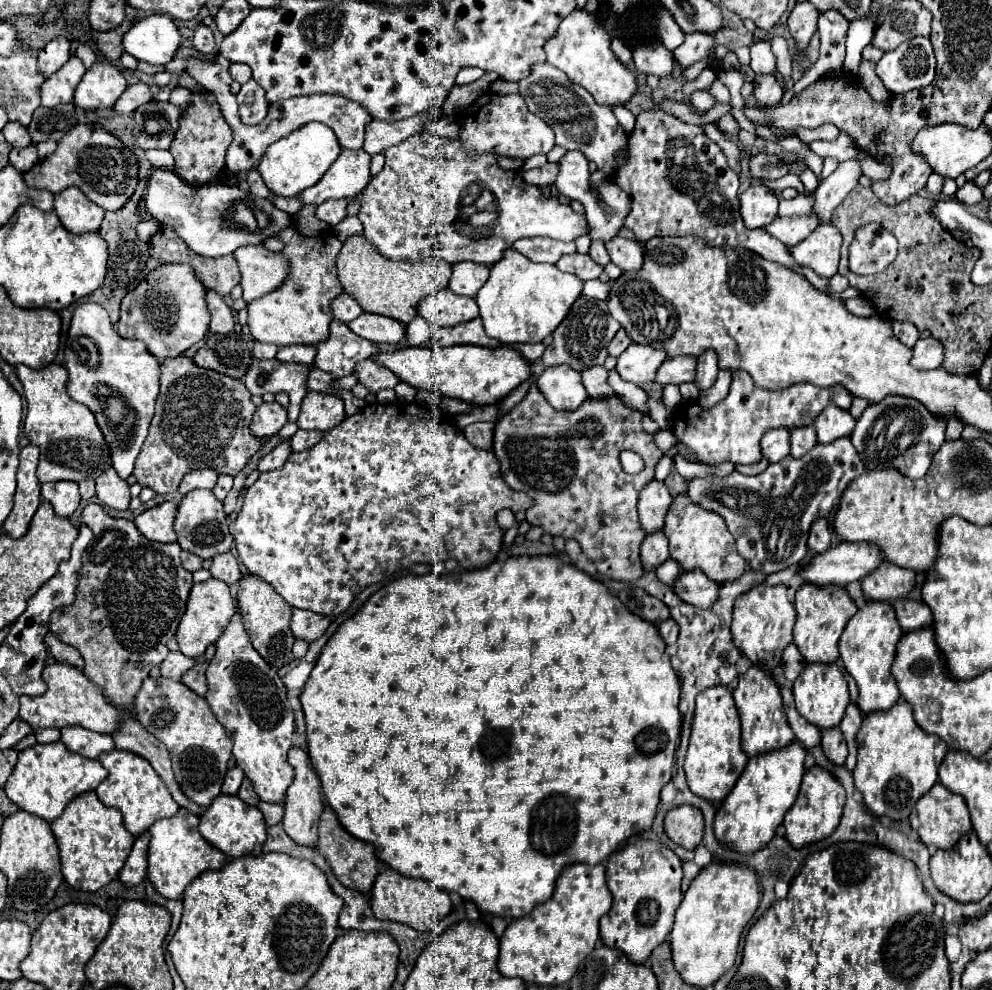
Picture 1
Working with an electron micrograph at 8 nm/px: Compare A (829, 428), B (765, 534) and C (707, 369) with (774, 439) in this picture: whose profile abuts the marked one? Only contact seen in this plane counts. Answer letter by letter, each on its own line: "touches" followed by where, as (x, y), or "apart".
A: apart
B: touches (780, 460)
C: apart

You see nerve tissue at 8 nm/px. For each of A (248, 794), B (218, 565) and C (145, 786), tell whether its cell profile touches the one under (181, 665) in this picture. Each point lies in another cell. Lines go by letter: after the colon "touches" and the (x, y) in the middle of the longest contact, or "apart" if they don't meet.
A: apart
B: apart
C: apart

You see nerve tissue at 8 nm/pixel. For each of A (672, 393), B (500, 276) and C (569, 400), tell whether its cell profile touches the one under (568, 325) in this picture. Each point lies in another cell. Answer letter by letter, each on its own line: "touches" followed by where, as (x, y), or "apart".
A: apart
B: touches (565, 315)
C: touches (564, 365)

